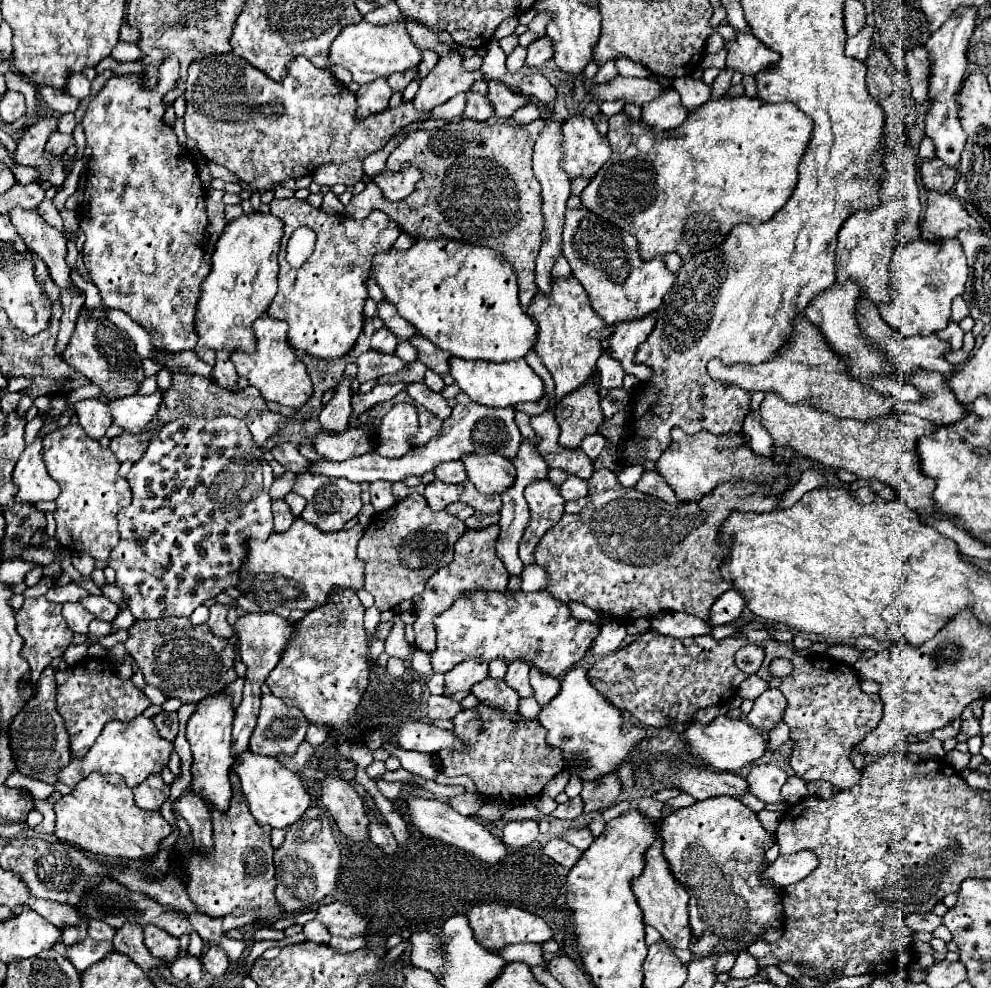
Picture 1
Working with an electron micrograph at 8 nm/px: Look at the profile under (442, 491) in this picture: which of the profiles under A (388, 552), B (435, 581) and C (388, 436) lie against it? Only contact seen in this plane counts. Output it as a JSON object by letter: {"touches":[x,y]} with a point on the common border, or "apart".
{"A":{"touches":[431,508]},"B":"apart","C":"apart"}

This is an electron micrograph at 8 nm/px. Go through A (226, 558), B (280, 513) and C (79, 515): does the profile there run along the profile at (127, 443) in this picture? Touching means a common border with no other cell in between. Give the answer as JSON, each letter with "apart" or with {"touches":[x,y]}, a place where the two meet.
{"A":{"touches":[146,448]},"B":"apart","C":{"touches":[115,455]}}

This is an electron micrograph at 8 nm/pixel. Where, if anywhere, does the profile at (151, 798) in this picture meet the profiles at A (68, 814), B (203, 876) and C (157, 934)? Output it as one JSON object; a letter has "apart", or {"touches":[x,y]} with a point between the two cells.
{"A":{"touches":[138,806]},"B":"apart","C":"apart"}

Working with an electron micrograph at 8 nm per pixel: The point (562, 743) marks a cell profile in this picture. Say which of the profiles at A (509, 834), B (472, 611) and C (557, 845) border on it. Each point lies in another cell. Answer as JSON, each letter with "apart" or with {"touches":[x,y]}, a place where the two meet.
{"A":"apart","B":{"touches":[569,669]},"C":"apart"}

